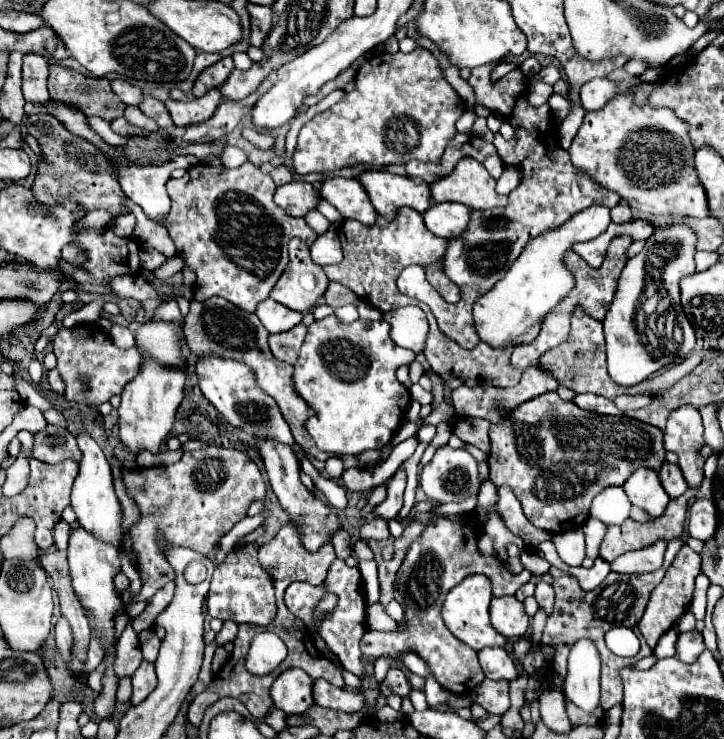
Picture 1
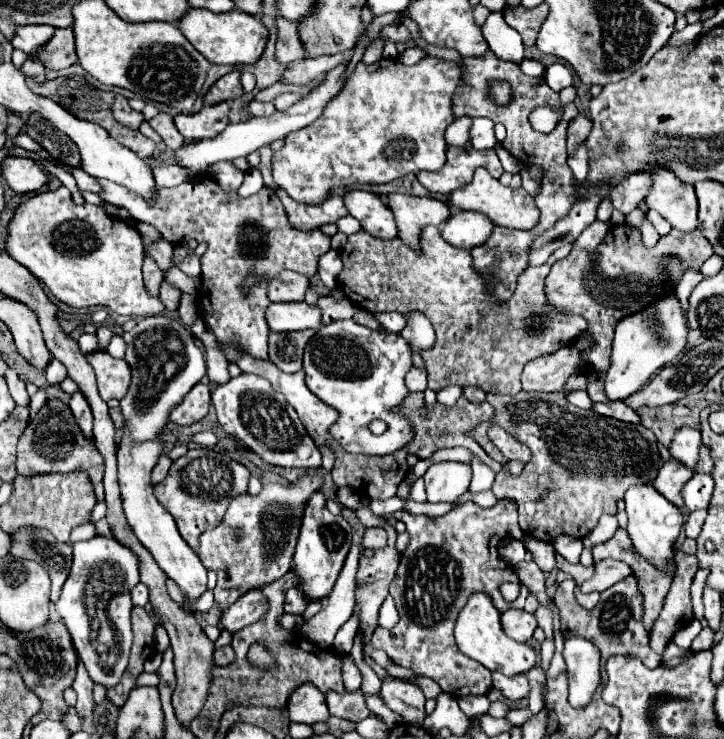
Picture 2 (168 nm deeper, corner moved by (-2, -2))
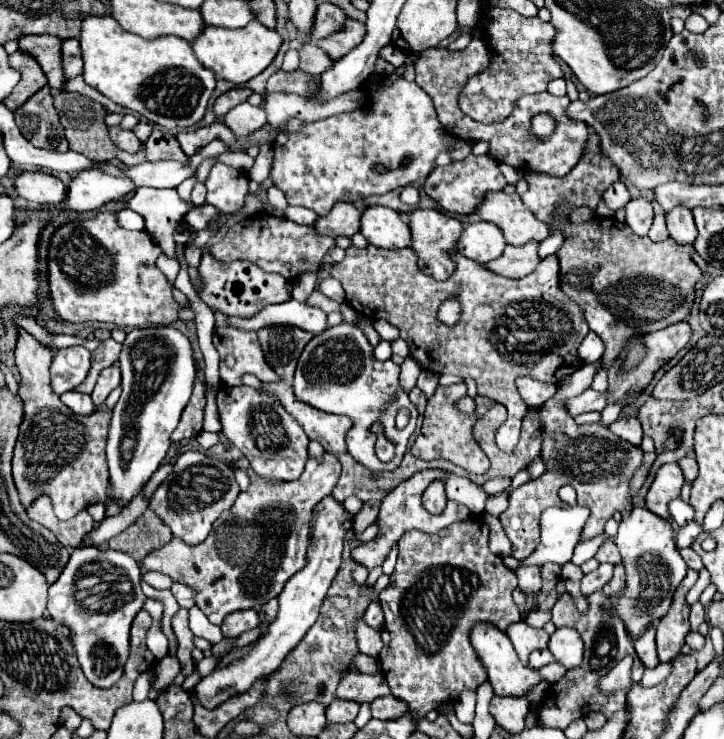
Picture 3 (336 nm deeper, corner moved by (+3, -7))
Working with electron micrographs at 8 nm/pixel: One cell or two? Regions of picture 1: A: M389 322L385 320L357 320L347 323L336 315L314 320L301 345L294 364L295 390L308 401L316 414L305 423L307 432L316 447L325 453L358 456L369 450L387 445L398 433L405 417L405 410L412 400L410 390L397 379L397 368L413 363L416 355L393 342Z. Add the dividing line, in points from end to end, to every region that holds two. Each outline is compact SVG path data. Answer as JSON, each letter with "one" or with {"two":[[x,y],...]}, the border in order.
{"A":"one"}

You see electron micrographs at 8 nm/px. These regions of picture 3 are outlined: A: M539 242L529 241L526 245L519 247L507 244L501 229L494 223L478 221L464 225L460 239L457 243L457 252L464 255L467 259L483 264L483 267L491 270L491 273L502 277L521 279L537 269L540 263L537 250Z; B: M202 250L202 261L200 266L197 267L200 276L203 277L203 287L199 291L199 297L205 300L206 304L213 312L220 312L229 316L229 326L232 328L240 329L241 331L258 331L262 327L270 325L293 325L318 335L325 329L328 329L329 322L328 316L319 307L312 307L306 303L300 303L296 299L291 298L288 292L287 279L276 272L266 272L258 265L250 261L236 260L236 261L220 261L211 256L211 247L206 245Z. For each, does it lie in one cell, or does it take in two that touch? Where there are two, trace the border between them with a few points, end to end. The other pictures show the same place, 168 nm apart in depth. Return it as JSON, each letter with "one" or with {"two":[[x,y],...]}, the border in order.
{"A":{"two":[[507,244],[499,256],[483,264]]},"B":{"two":[[290,298],[275,304],[267,304],[259,312],[249,317],[229,316]]}}

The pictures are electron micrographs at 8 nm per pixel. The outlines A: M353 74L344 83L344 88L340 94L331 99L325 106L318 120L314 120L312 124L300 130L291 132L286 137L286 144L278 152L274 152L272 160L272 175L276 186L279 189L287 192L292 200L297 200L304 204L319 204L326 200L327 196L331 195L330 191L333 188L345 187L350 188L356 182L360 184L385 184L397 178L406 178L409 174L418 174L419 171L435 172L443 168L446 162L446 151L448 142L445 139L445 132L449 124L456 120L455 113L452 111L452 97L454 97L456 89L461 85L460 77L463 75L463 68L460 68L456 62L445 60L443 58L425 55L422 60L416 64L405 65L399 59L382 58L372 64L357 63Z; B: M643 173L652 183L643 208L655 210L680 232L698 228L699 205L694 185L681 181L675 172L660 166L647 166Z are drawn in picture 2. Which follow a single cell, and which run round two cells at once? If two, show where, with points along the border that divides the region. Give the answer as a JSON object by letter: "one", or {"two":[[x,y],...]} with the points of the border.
{"A":"one","B":"one"}

